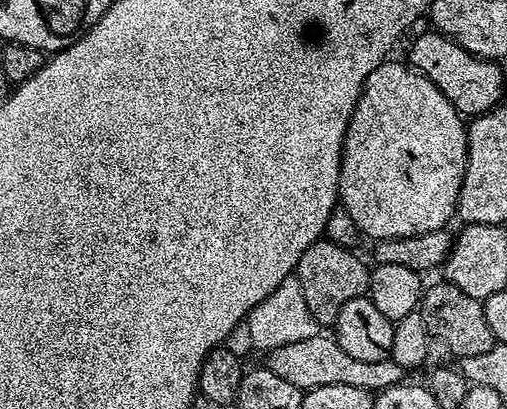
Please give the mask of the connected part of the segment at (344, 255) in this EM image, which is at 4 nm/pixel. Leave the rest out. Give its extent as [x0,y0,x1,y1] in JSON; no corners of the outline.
[296,239,370,327]

